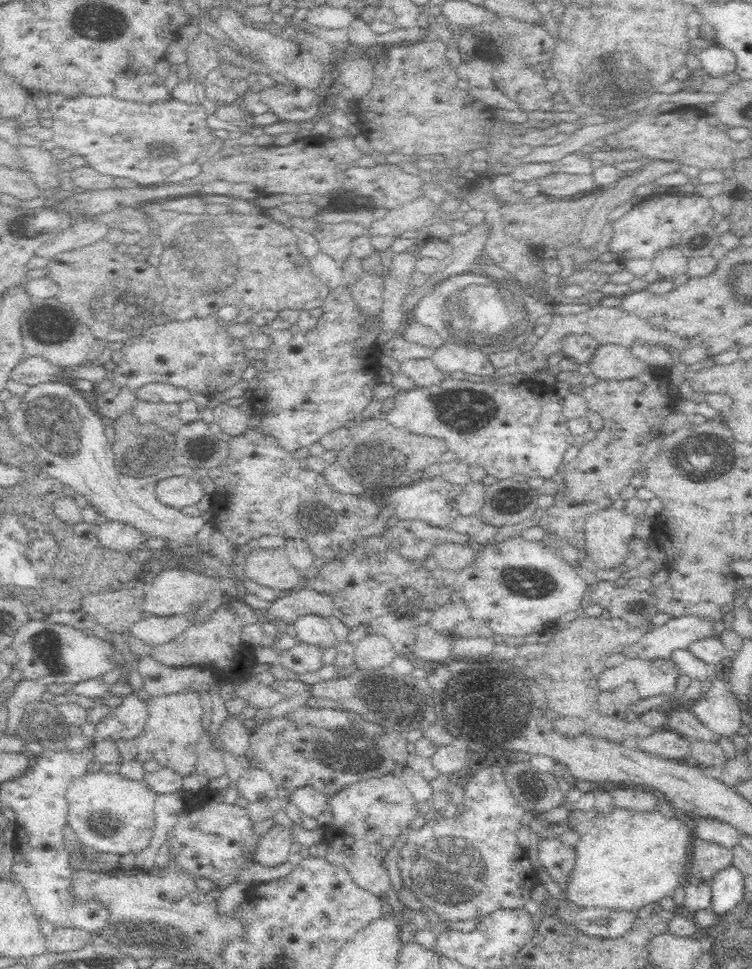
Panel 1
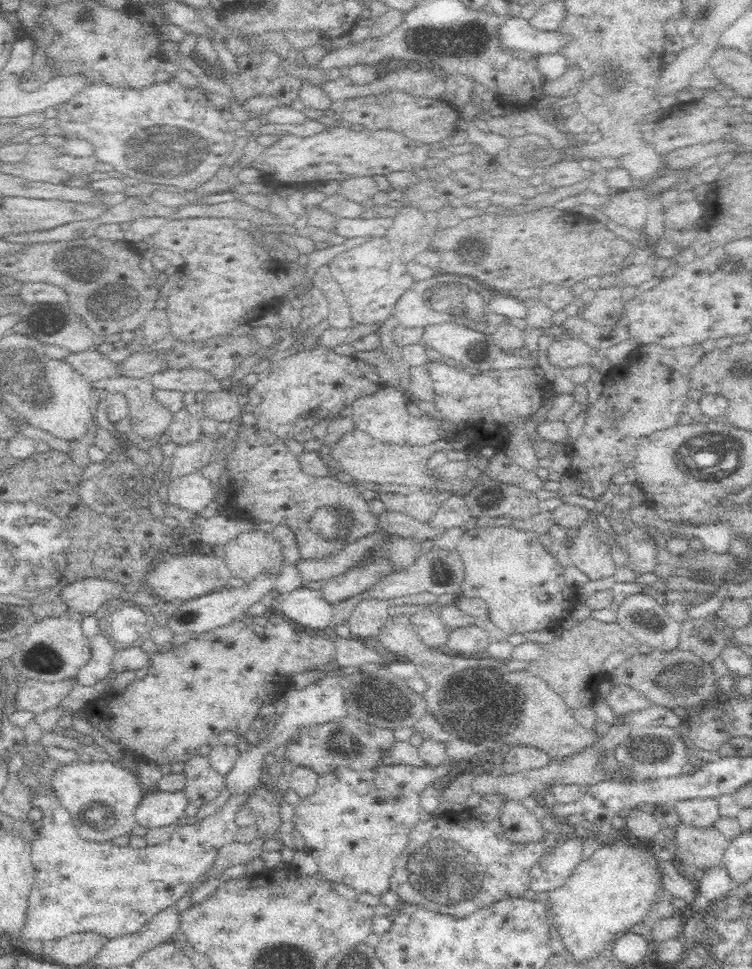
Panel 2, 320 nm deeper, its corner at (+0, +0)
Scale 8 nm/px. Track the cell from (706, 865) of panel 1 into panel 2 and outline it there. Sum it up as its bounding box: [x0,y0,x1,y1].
[671,821,729,873]

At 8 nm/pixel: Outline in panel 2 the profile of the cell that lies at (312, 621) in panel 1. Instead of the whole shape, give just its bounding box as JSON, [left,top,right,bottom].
[280,587,334,633]

